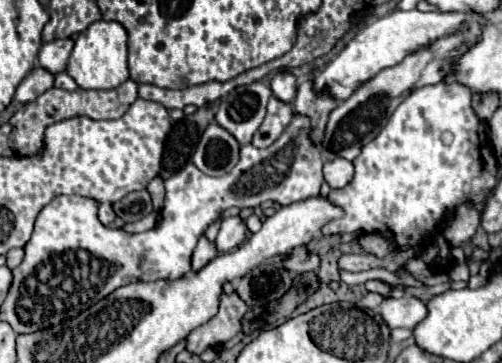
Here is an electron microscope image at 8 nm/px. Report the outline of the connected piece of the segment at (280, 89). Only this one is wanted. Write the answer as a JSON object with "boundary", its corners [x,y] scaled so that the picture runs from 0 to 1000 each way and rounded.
{"boundary":[[[554,198],[546,204],[538,242],[550,270],[558,270],[562,281],[578,281],[578,270],[590,264],[590,215],[578,198]]]}

